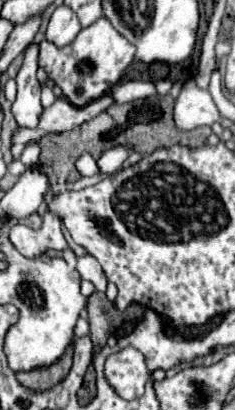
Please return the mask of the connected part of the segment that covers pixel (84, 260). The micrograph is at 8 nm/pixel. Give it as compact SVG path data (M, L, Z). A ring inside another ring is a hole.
M91 255L79 257L79 259L77 259L77 271L81 273L83 279L91 281L97 291L103 291L103 293L105 293L105 289L107 289L107 275L105 275L105 271L101 269L101 265L97 263L97 259L93 259Z

